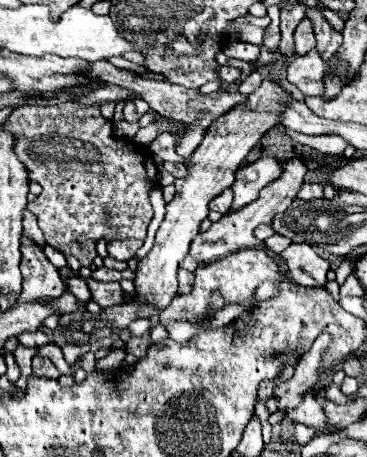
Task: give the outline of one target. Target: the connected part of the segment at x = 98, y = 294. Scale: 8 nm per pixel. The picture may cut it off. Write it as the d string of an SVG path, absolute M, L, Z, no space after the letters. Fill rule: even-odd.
M88 277L86 283L92 291L92 299L100 307L110 307L110 305L124 303L124 291L122 291L120 283L102 283L102 281L96 281L92 277Z

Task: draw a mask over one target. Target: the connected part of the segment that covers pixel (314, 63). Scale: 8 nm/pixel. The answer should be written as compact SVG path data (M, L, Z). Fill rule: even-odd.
M312 49L310 53L302 57L294 57L288 67L288 81L294 83L304 95L322 95L324 83L322 75L330 67L334 67L336 59L332 57L330 61L324 61L318 49Z

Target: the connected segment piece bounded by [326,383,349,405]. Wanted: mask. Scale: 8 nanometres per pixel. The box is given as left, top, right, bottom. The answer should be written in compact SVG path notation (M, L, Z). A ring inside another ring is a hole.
M334 383L330 384L326 390L326 397L332 401L334 401L336 404L345 405L349 402L349 399L347 396L345 396L340 388L335 385Z

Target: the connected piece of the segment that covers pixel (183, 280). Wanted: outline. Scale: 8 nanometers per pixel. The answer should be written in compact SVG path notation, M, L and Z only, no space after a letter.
M180 269L178 271L178 283L180 283L178 293L188 293L192 289L192 283L194 283L194 273L190 273L186 269Z

